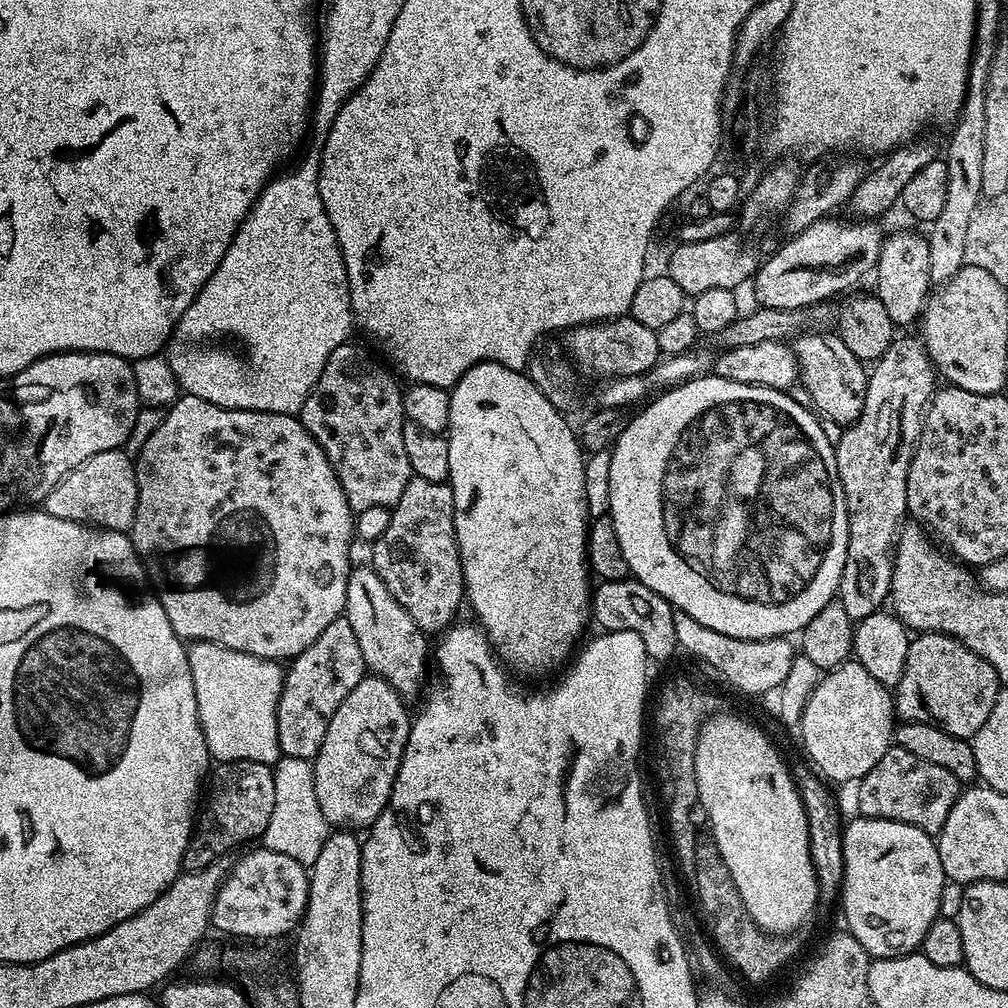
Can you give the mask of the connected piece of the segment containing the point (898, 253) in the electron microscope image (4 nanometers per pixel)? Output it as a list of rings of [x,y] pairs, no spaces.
[[[896,232],[885,239],[878,254],[874,269],[876,288],[874,294],[886,306],[893,325],[912,324],[921,319],[924,305],[927,304],[930,289],[933,287],[930,278],[930,246],[923,235],[916,232]]]

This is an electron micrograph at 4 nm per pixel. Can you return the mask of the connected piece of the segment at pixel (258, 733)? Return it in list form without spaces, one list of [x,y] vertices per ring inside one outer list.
[[[193,640],[187,645],[190,678],[194,678],[194,698],[198,702],[198,718],[202,726],[208,755],[213,761],[229,764],[245,760],[276,765],[281,758],[278,742],[278,702],[286,675],[277,661],[263,660],[254,654],[242,654],[221,644]]]

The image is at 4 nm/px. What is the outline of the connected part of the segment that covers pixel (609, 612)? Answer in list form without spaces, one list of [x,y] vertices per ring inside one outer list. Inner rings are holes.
[[[635,578],[627,580],[606,580],[595,585],[592,594],[590,616],[606,632],[633,632],[642,638],[642,646],[646,646],[649,661],[668,660],[678,652],[676,635],[674,634],[674,609],[662,598],[662,594],[654,594],[650,586],[646,586]]]

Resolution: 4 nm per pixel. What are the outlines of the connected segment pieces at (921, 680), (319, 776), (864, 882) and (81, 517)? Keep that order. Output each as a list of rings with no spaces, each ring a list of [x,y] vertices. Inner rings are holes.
[[[926,632],[908,645],[906,666],[894,689],[894,712],[901,721],[926,722],[971,741],[990,717],[1001,689],[998,674],[986,658],[953,636]]]
[[[366,674],[358,686],[346,694],[346,702],[334,710],[334,718],[330,718],[330,726],[326,726],[326,738],[322,738],[322,750],[318,750],[316,759],[312,761],[314,794],[318,794],[318,806],[322,806],[322,814],[329,826],[340,830],[367,829],[378,818],[378,814],[382,814],[386,802],[392,797],[398,766],[402,762],[402,754],[412,729],[407,706],[405,698],[387,680]]]
[[[860,816],[848,820],[844,829],[844,886],[842,908],[847,931],[851,932],[872,958],[910,956],[926,938],[926,930],[940,916],[940,899],[946,883],[936,841],[918,826],[882,818]]]
[[[119,448],[106,450],[97,459],[82,462],[82,466],[62,478],[62,482],[58,482],[58,486],[54,486],[42,501],[43,511],[54,514],[54,518],[66,518],[70,522],[123,533],[131,529],[137,506],[136,465],[133,457]]]

